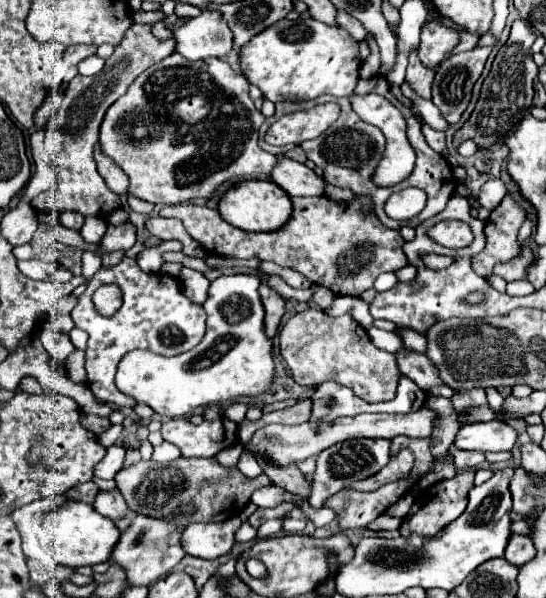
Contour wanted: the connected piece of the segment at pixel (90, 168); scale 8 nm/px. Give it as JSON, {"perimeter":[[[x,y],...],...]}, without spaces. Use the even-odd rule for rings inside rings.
{"perimeter":[[[133,24],[127,30],[121,44],[111,54],[111,58],[107,58],[101,72],[97,72],[91,78],[77,74],[69,82],[69,86],[65,90],[65,98],[63,98],[57,114],[51,118],[47,134],[45,134],[45,136],[67,136],[69,138],[67,144],[61,144],[59,150],[55,150],[55,154],[53,154],[53,166],[59,176],[59,182],[57,182],[55,190],[41,192],[39,196],[35,196],[31,200],[31,206],[37,212],[51,212],[51,210],[67,212],[67,210],[71,210],[71,212],[79,212],[83,216],[93,216],[93,204],[95,204],[97,212],[101,216],[107,216],[113,210],[121,208],[121,198],[107,188],[105,180],[97,172],[93,148],[97,144],[101,120],[103,120],[107,108],[113,104],[113,100],[123,96],[127,92],[129,84],[133,84],[133,80],[141,72],[145,72],[149,66],[161,62],[163,58],[167,58],[169,54],[175,52],[177,44],[171,38],[167,38],[167,40],[155,38],[151,28],[153,28],[153,24]]]}

